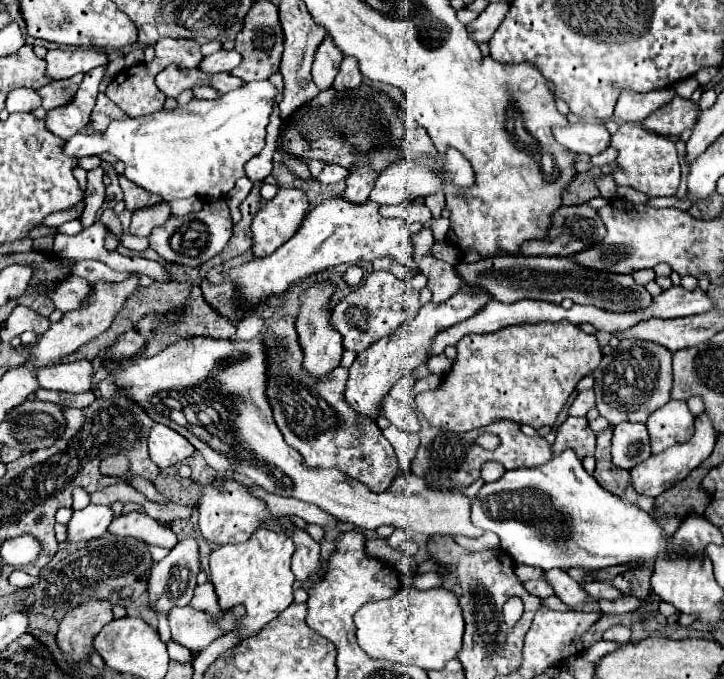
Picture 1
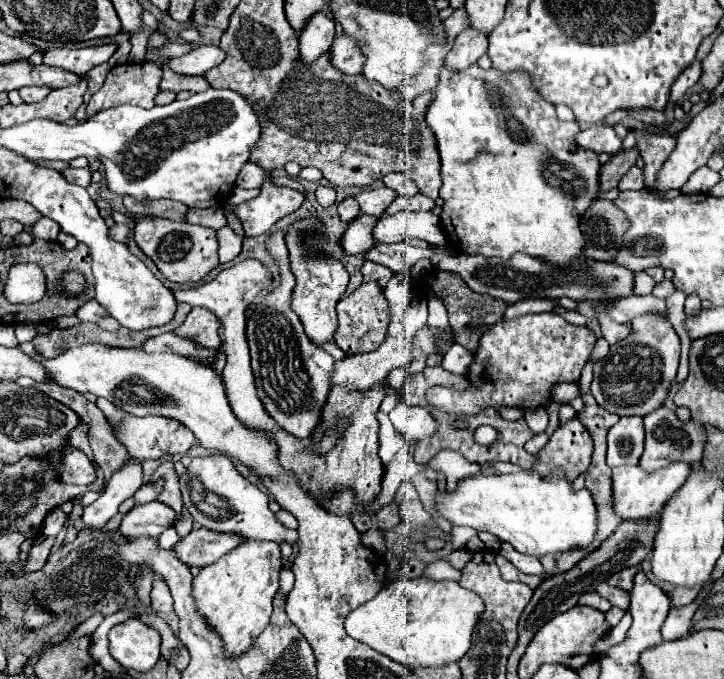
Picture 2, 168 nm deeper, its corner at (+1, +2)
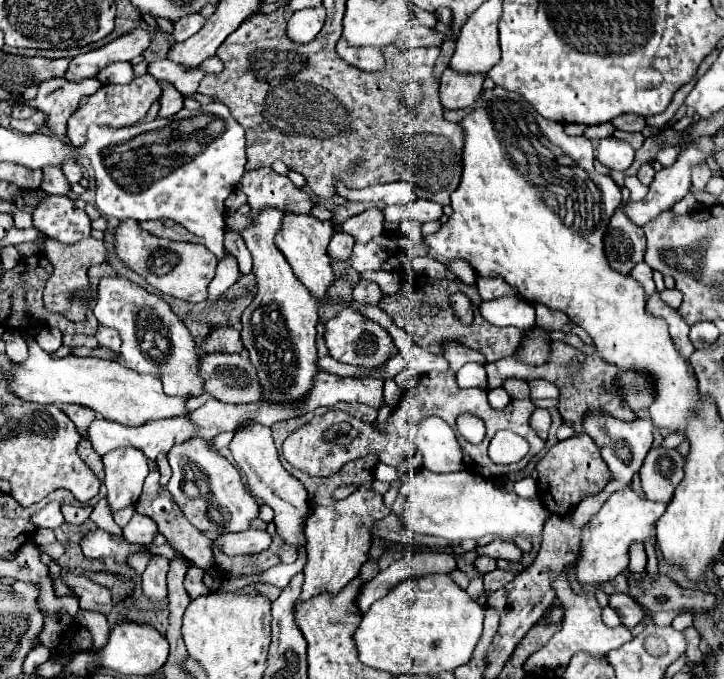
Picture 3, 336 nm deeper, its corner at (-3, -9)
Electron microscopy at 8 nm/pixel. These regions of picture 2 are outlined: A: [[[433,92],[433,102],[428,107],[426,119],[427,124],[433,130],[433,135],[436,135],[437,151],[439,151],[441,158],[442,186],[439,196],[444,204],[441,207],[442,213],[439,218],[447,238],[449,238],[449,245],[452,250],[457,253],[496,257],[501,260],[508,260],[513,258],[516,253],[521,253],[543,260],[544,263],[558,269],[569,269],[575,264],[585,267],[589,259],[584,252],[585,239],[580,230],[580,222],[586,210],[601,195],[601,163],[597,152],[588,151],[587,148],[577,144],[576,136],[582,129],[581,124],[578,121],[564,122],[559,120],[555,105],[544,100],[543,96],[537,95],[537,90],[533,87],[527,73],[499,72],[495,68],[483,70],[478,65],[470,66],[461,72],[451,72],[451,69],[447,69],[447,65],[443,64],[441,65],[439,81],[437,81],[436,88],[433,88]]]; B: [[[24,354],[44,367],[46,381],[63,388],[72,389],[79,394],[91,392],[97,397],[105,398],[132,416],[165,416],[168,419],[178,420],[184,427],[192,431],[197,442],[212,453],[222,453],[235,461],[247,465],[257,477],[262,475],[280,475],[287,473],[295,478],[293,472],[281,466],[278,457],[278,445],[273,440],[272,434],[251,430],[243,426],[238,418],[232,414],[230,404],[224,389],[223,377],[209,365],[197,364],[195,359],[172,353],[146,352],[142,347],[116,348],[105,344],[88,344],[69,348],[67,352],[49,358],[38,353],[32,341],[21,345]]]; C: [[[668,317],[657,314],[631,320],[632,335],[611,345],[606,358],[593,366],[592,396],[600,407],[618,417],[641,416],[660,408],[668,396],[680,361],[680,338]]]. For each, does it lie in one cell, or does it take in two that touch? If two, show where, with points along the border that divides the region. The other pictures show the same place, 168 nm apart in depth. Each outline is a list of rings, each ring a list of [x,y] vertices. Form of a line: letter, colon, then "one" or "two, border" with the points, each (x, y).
A: one
B: one
C: one

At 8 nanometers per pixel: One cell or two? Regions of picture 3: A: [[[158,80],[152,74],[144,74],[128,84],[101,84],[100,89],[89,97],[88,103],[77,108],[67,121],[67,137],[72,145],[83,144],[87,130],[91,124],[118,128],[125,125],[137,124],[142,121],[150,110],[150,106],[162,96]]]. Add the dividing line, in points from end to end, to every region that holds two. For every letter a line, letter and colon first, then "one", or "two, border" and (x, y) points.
A: one

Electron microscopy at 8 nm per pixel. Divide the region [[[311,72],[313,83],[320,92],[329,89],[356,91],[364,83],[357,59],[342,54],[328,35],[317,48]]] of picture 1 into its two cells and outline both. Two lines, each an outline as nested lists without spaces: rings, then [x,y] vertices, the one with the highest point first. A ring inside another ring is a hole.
[[[327,35],[322,44],[317,48],[312,65],[312,80],[320,92],[332,89],[334,78],[342,64],[341,50],[337,49],[333,40]]]
[[[344,55],[337,77],[334,78],[332,89],[337,92],[356,91],[360,89],[360,86],[364,83],[363,81],[364,76],[359,71],[357,59]]]

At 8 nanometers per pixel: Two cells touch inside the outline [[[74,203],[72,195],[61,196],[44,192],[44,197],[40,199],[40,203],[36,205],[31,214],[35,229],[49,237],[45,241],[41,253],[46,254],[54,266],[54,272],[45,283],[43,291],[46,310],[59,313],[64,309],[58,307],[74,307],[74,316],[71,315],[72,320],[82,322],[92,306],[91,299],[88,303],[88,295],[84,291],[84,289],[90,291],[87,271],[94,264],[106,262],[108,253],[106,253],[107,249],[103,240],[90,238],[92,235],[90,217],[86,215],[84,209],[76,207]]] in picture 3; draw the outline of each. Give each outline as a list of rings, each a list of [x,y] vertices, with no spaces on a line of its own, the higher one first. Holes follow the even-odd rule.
[[[44,192],[44,197],[31,212],[33,226],[56,242],[68,246],[83,242],[92,235],[90,217],[84,209],[74,205],[74,197],[52,195]]]
[[[48,238],[45,241],[45,245],[41,253],[46,254],[50,263],[54,266],[54,272],[48,278],[48,282],[44,287],[44,303],[47,311],[53,311],[53,313],[59,313],[61,308],[58,307],[74,307],[74,316],[71,318],[75,322],[79,322],[86,317],[86,313],[92,306],[92,301],[88,303],[88,295],[86,295],[87,289],[90,291],[89,278],[87,277],[87,271],[89,268],[97,263],[106,262],[108,259],[108,253],[106,253],[106,245],[103,240],[99,239],[83,239],[83,242],[75,243],[75,246],[68,246],[64,243],[56,242],[55,239]]]

